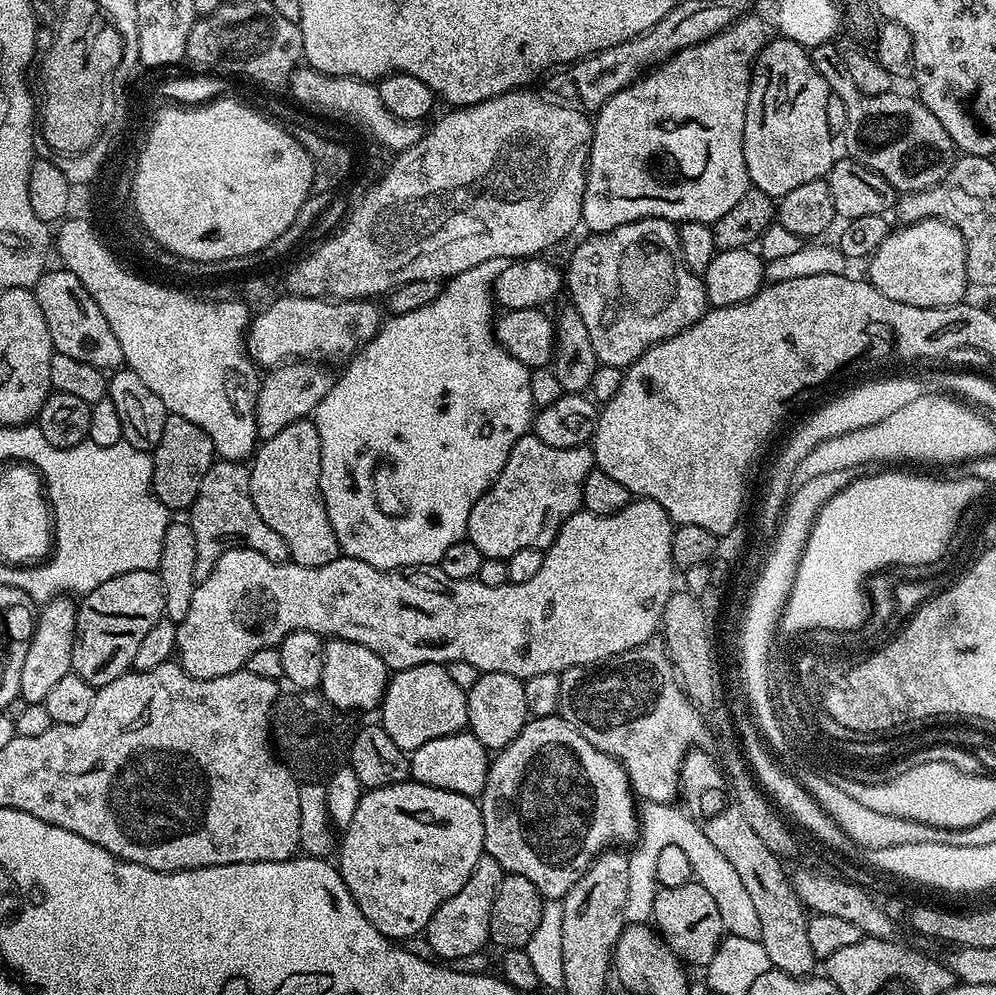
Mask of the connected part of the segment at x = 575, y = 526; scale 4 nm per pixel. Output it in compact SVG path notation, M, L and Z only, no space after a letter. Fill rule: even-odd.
M643 498L633 499L632 503L627 504L625 508L622 510L618 510L614 514L610 514L609 516L599 516L598 514L594 514L593 512L586 511L578 511L576 512L568 521L566 521L563 526L560 527L560 533L556 535L556 541L552 543L551 546L545 551L544 561L542 562L542 570L538 570L538 574L534 574L534 578L530 578L530 582L522 582L521 584L510 584L506 583L502 586L486 586L483 584L479 578L473 578L471 580L459 580L458 578L450 578L450 574L446 574L442 571L439 566L421 566L419 568L410 568L407 570L385 570L383 568L375 568L374 566L370 566L366 562L362 562L361 560L355 560L353 556L341 555L340 559L335 560L334 562L330 562L326 566L314 566L311 568L310 566L302 566L301 564L294 564L291 562L285 562L282 564L275 564L274 562L270 562L270 558L266 558L262 554L258 554L254 550L250 550L249 548L231 548L230 550L226 550L221 556L218 558L218 562L214 562L214 566L210 570L210 574L206 579L199 581L197 583L196 589L194 590L194 598L190 598L190 610L186 610L186 618L184 620L179 621L177 630L176 630L176 647L178 649L178 663L181 668L184 669L186 674L190 674L194 678L198 678L199 680L209 680L210 678L214 678L215 676L229 676L230 674L234 674L235 672L241 671L248 664L248 659L250 658L250 654L254 654L257 650L271 650L275 649L279 646L285 638L289 634L294 631L312 631L314 634L323 637L323 638L335 638L337 640L349 640L350 642L354 642L355 644L361 644L362 646L366 646L370 650L374 650L374 654L378 654L378 658L382 658L385 664L388 665L389 669L399 670L402 668L413 668L414 666L418 666L419 664L442 664L447 666L450 662L454 662L455 660L461 660L462 662L470 662L470 666L478 666L478 670L483 674L485 672L501 672L502 674L510 674L511 676L516 676L519 680L528 681L532 676L536 675L544 675L550 673L562 673L565 672L567 668L573 668L574 666L578 666L579 664L599 664L601 660L611 660L612 657L617 656L618 654L622 654L626 650L630 650L631 648L636 648L639 644L647 644L649 641L653 639L652 636L657 635L658 629L661 627L661 620L664 616L664 611L666 610L667 600L671 598L674 593L674 586L672 586L672 579L677 579L678 572L672 563L672 534L674 531L674 522L668 517L668 512L663 508L661 504L658 502L654 502L653 500L646 500Z

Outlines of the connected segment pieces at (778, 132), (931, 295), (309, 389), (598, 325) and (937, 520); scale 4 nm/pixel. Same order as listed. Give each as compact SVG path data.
M783 38L769 39L760 51L752 69L752 83L748 85L746 118L744 119L744 161L751 187L767 196L779 198L790 190L802 186L802 182L814 182L827 177L832 168L832 127L826 122L826 102L830 89L826 78L814 70L809 49L804 45Z
M917 220L915 224L900 226L897 232L896 229L889 231L888 237L882 242L882 246L878 246L878 250L872 253L868 266L867 279L879 292L886 294L886 298L894 298L894 302L902 302L903 304L918 306L919 308L945 308L951 304L959 304L965 299L964 291L969 291L970 288L968 275L966 274L966 246L964 245L964 239L957 228L950 226L945 220Z
M284 362L269 372L272 373L261 379L260 390L256 393L256 434L261 441L274 438L274 434L278 434L278 430L286 430L290 422L311 417L334 383L333 373L328 373L324 366L316 362Z
M636 220L609 232L589 235L576 248L572 261L566 267L566 292L572 295L571 307L586 322L594 354L600 364L609 364L624 370L646 350L679 332L697 324L709 311L704 281L687 268L680 259L680 243L676 237L677 225L670 220Z
M884 470L878 476L865 475L863 479L853 479L849 488L843 488L816 515L796 571L792 594L784 607L784 613L792 616L792 620L780 617L780 622L794 622L794 626L804 628L812 628L812 624L828 624L828 628L860 630L866 623L861 585L869 569L891 563L897 566L927 566L933 557L940 555L944 543L957 535L958 529L952 524L954 484L949 484L946 478L931 480L928 476L907 476L904 472Z

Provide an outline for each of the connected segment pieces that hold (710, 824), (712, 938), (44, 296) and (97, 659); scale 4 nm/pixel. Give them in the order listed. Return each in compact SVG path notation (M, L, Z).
M699 751L688 752L680 767L680 787L682 800L684 796L684 804L688 807L685 808L687 815L691 816L698 831L706 834L726 861L734 866L738 878L742 878L742 886L746 886L758 913L759 942L766 950L769 965L791 976L807 977L815 969L812 967L818 964L818 957L810 947L810 916L793 888L793 877L784 869L785 861L772 853L746 822L745 815L730 795L725 770L717 758L715 760L710 753Z
M695 882L660 888L652 903L651 919L656 920L655 931L663 936L676 959L688 966L709 964L725 935L722 914L718 914L714 898L710 898L710 893Z
M65 268L46 270L34 286L43 317L47 320L51 342L56 352L94 365L102 370L116 370L124 363L121 343L115 337L97 303L90 297L82 282Z
M130 570L102 582L102 586L87 593L79 601L76 609L76 645L72 647L72 671L86 678L91 688L98 689L114 682L114 678L132 668L132 659L134 654L138 654L138 645L142 638L146 638L146 634L150 634L150 630L154 630L157 622L163 619L164 591L159 571Z

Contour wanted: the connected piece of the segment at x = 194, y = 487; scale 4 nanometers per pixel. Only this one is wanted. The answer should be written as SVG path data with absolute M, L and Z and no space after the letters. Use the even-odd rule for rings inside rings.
M169 414L166 426L162 426L162 442L158 442L151 453L152 495L162 501L165 509L191 509L198 498L198 486L202 486L202 478L206 478L206 470L210 470L215 456L216 448L202 426L194 426L194 422L186 418Z

